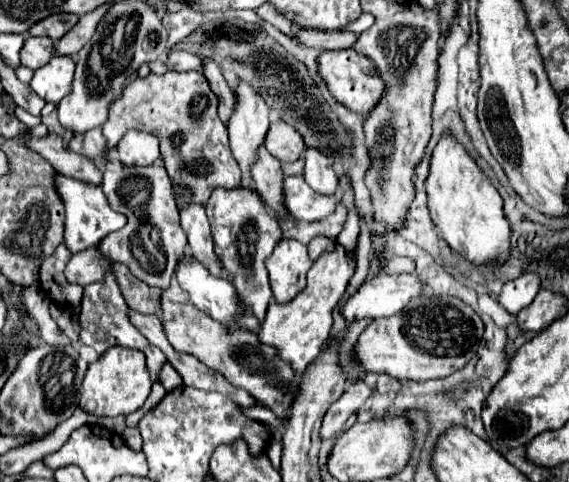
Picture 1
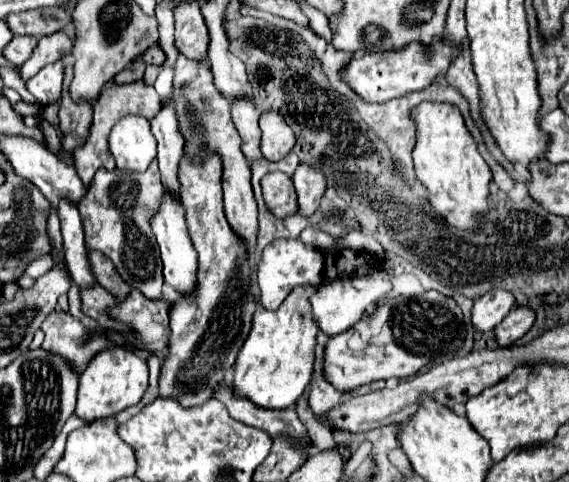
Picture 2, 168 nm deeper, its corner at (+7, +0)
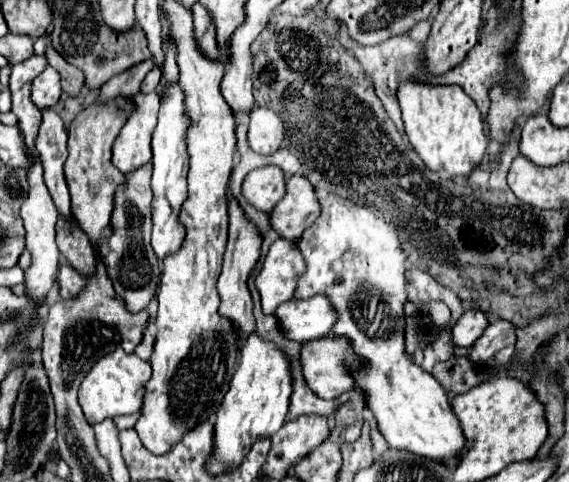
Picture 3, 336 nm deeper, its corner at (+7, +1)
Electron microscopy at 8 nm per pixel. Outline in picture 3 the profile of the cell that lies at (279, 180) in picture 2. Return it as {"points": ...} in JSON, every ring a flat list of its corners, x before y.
{"points":[[278,166,252,170,242,182,244,198,260,212,270,212,284,196,284,174]]}

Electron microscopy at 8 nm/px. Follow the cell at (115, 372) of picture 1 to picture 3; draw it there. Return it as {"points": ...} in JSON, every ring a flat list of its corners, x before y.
{"points":[[114,350,102,356,94,368,88,372,80,386,80,406,88,424,102,422,104,418,114,418,122,414,134,414,142,406,144,384,150,376,150,364,140,360,136,354,126,354,124,350]]}

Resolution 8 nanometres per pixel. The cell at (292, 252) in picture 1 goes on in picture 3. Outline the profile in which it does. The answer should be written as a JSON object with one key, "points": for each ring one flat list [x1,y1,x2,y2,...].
{"points":[[278,238,270,246,262,270,254,278,254,284,260,292,264,314,274,314,274,310,282,302,292,300,296,284,304,270,306,262,302,254,296,250,294,242]]}

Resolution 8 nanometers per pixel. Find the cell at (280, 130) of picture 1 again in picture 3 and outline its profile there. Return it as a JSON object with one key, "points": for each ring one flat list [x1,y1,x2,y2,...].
{"points":[[254,108,248,124,248,144,258,154,272,154,284,140,284,124,270,108]]}

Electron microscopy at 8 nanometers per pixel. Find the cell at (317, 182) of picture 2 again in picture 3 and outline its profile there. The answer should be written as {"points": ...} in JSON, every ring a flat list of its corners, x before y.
{"points":[[296,174,286,180,286,194,268,214,270,228,278,232,280,238,298,240,302,232,318,218,320,204,316,200,312,184]]}

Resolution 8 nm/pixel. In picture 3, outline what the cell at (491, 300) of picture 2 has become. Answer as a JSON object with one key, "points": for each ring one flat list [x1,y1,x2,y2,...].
{"points":[[466,310,452,326,450,342,454,346,470,348,482,336,486,326,488,326,488,316,482,310]]}

